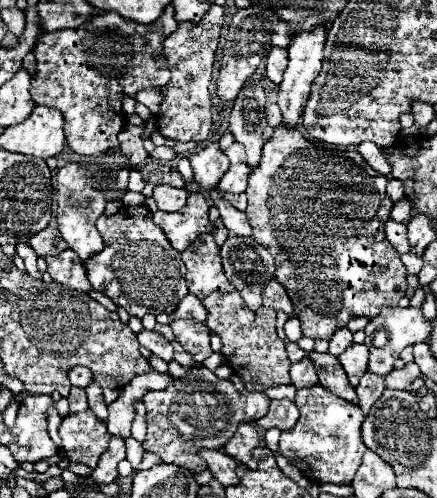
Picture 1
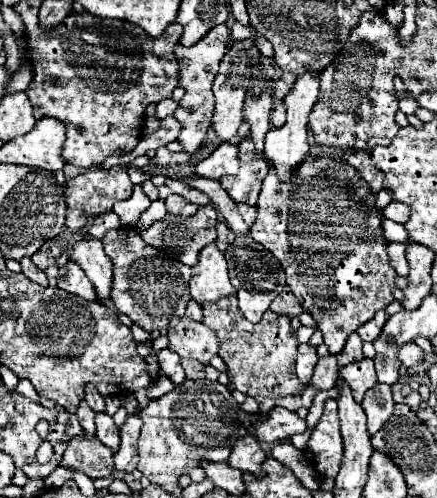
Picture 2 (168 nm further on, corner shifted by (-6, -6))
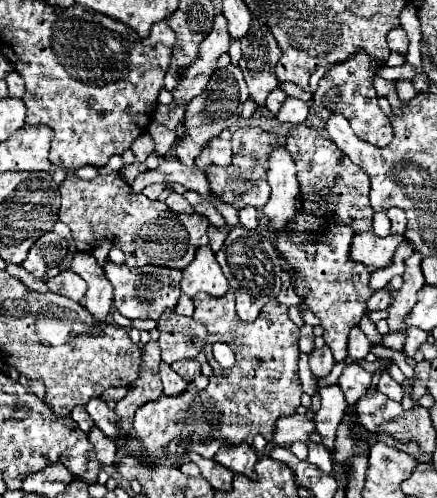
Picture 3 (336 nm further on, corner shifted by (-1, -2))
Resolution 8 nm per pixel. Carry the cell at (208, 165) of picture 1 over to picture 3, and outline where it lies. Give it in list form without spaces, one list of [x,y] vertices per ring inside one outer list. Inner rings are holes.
[[[221,131],[213,137],[195,159],[195,167],[205,171],[207,167],[227,167],[231,163],[231,131]]]

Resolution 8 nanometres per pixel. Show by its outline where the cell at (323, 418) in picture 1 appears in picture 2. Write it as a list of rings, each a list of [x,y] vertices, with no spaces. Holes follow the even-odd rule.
[[[326,399],[324,413],[314,427],[306,451],[312,453],[314,469],[322,477],[336,477],[344,457],[344,443],[338,425],[338,403],[336,399]]]

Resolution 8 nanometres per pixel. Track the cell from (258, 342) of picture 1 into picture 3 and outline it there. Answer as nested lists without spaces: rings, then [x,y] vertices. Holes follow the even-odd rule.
[[[229,291],[225,297],[211,299],[211,295],[197,295],[195,303],[195,321],[201,321],[207,329],[205,341],[225,341],[235,353],[235,365],[231,369],[219,367],[213,359],[211,349],[205,347],[205,355],[209,365],[213,367],[213,375],[209,377],[209,385],[201,391],[201,407],[209,403],[215,411],[221,413],[219,427],[209,433],[205,441],[223,439],[225,443],[249,443],[253,445],[255,435],[263,435],[267,441],[273,439],[275,421],[279,417],[293,415],[301,405],[301,383],[297,377],[297,361],[299,361],[299,327],[289,319],[287,307],[269,301],[257,321],[241,323],[235,313],[235,299]]]

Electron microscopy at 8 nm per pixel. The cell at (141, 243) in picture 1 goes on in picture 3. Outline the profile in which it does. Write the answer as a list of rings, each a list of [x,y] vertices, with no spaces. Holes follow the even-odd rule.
[[[107,261],[103,265],[103,271],[115,289],[113,305],[127,319],[159,319],[165,309],[175,307],[175,303],[181,295],[181,289],[179,289],[181,271],[179,269],[167,269],[167,267],[129,269],[127,265],[115,265],[115,263]]]

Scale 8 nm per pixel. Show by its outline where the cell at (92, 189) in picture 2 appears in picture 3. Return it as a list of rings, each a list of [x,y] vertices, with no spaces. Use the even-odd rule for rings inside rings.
[[[67,173],[65,183],[59,187],[61,191],[61,209],[59,219],[69,225],[75,241],[85,241],[91,247],[99,247],[105,239],[111,239],[123,253],[127,267],[171,267],[185,269],[195,251],[201,245],[209,243],[207,227],[209,221],[203,215],[175,215],[165,205],[157,205],[149,201],[145,195],[135,193],[131,185],[119,175],[97,175],[91,181],[81,181],[75,173]]]

